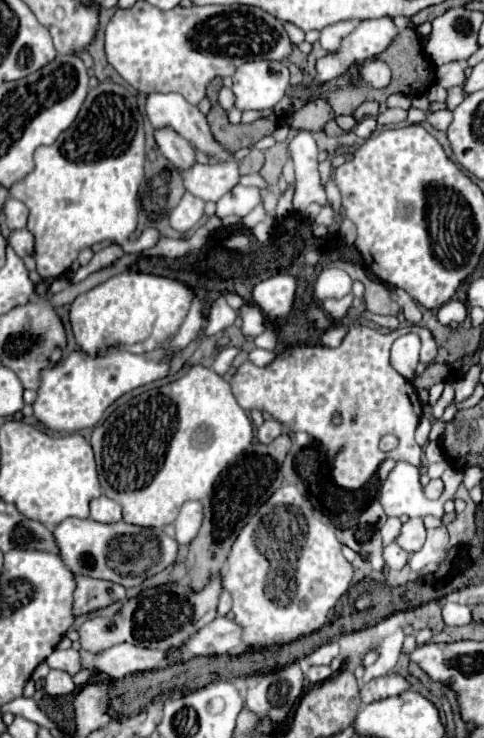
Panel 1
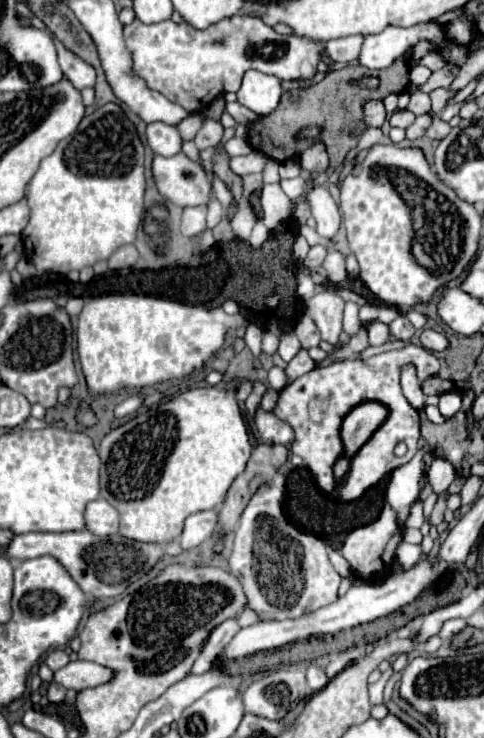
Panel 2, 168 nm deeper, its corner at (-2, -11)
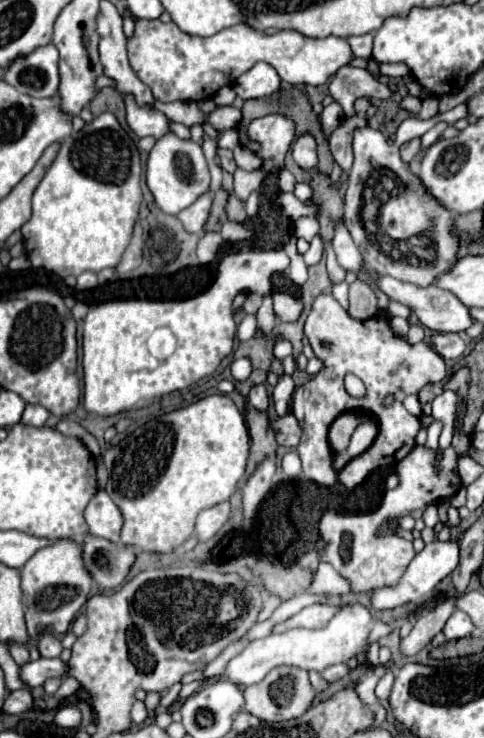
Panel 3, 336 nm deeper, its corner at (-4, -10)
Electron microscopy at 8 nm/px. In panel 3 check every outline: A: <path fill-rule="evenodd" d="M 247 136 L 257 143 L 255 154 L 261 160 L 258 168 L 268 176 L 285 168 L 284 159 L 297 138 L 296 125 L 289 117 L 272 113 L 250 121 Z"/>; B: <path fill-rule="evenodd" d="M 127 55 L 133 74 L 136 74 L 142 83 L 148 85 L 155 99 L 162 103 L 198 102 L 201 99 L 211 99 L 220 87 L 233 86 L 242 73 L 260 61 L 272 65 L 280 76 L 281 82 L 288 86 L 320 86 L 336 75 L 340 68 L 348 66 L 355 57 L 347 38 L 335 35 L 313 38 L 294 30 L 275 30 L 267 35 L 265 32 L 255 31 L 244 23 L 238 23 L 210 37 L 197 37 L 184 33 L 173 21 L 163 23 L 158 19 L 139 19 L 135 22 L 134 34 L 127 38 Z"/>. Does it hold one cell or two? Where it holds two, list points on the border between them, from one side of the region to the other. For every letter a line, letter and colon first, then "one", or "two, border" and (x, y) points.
A: one
B: one

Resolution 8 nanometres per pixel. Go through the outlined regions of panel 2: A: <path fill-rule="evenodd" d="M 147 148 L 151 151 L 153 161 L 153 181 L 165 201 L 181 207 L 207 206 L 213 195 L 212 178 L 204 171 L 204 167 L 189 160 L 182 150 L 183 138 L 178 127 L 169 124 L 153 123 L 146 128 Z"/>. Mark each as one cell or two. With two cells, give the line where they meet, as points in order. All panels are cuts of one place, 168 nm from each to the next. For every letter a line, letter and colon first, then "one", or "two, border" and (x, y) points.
A: two, border (182, 151), (170, 156), (152, 155)

